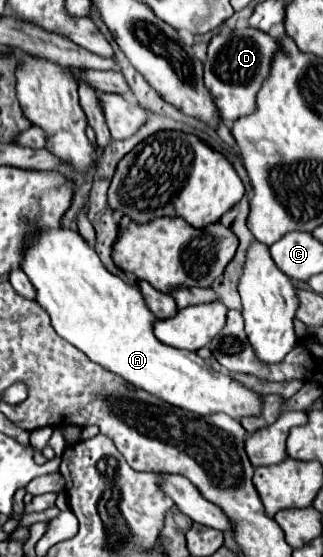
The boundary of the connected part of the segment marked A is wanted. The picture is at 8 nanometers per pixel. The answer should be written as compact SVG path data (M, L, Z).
M46 229L38 235L32 235L30 247L22 255L22 271L28 275L32 285L38 291L36 301L46 309L52 319L52 327L56 333L84 351L94 363L102 365L104 369L116 373L136 389L142 389L162 401L198 413L198 415L212 415L212 413L226 413L232 419L240 421L242 417L258 417L262 413L262 395L246 389L242 383L232 379L226 373L212 371L202 357L192 351L180 351L160 343L154 337L154 323L156 317L148 309L142 293L134 285L126 285L120 277L112 275L96 255L96 251L86 245L86 241L70 229Z

